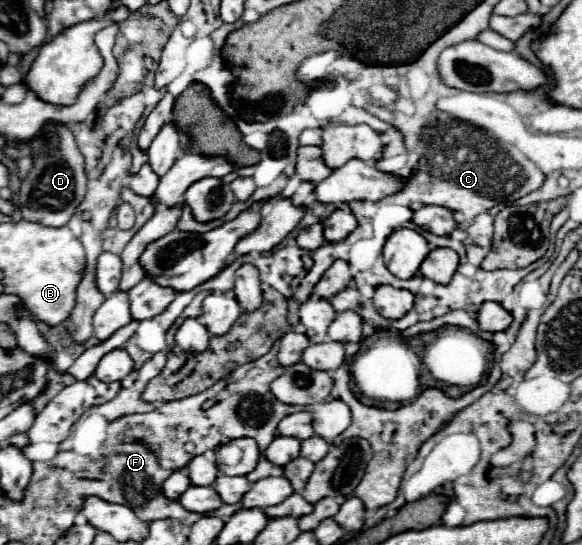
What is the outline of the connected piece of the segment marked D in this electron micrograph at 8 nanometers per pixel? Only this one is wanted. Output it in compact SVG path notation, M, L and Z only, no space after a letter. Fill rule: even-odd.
M46 126L44 138L32 142L32 158L34 170L24 178L16 196L16 204L24 220L60 228L74 216L86 192L84 156L78 150L74 134L68 126Z

